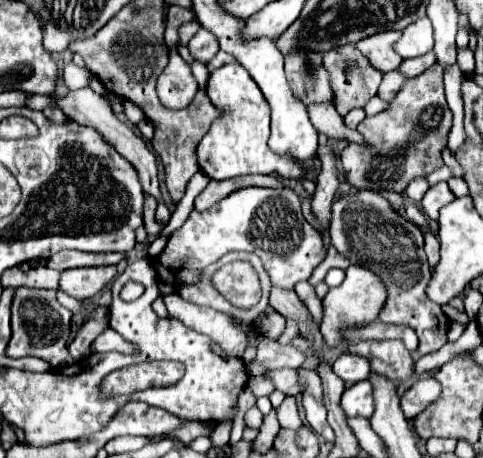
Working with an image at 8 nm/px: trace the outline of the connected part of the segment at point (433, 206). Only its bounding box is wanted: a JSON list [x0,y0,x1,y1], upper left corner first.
[421,182,455,220]

